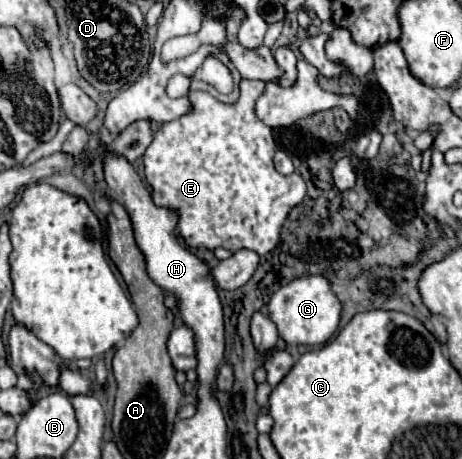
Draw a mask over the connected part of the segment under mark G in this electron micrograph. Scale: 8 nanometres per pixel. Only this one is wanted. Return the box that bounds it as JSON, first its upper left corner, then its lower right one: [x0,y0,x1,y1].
[269,275,341,345]

